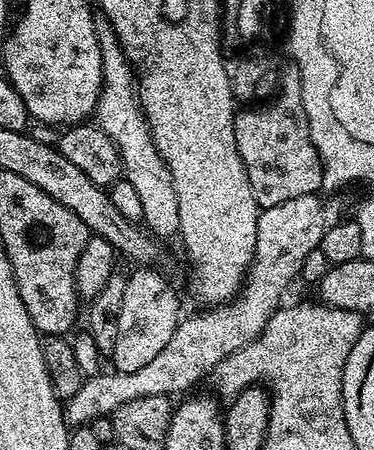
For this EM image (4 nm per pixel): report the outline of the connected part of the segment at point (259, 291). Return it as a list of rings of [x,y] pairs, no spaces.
[[[317,194],[292,197],[292,201],[280,201],[280,205],[261,208],[256,225],[254,261],[246,272],[246,279],[238,294],[229,303],[202,309],[199,315],[190,315],[187,319],[185,316],[174,330],[172,341],[168,341],[168,345],[164,345],[160,354],[152,357],[144,369],[136,369],[136,373],[111,370],[109,373],[83,378],[80,393],[65,400],[67,424],[71,428],[85,427],[96,418],[113,416],[119,405],[136,401],[136,397],[175,397],[181,391],[196,386],[201,379],[203,382],[210,370],[224,361],[224,357],[236,353],[236,349],[260,337],[264,325],[268,325],[283,302],[282,294],[286,286],[301,276],[304,257],[318,250],[324,237],[328,218],[321,211],[322,203],[318,198]]]

